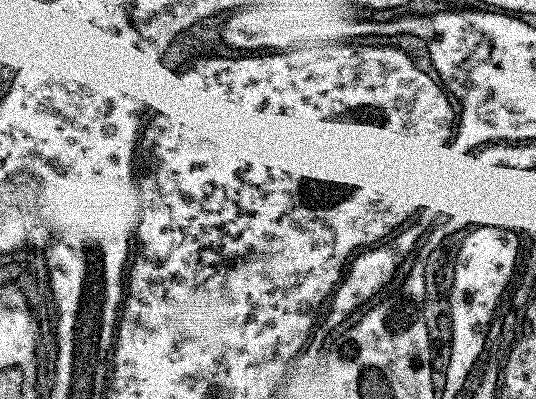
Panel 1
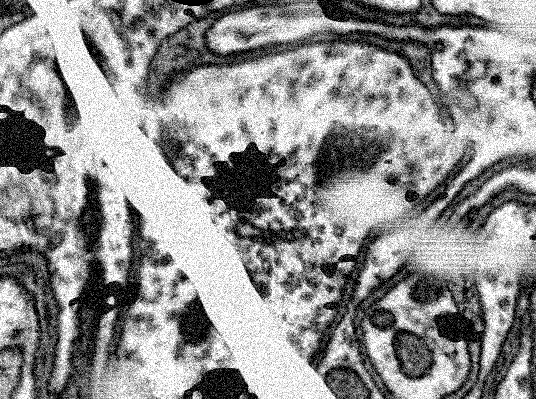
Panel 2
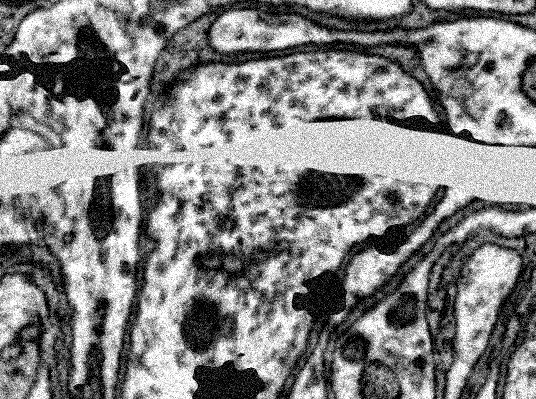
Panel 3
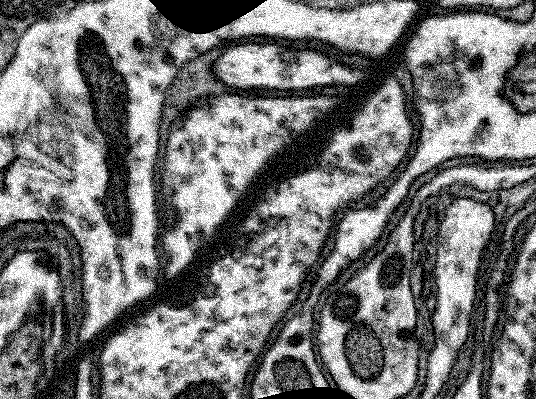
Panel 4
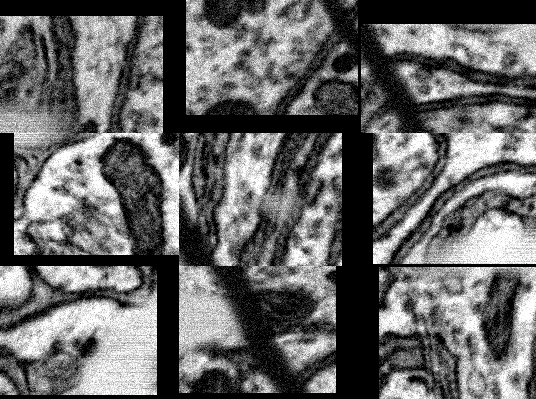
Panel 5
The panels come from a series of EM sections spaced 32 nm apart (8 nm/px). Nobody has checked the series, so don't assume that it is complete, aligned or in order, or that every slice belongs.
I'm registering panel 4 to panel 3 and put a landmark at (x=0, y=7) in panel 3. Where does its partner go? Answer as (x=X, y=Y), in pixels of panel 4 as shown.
(x=3, y=19)

